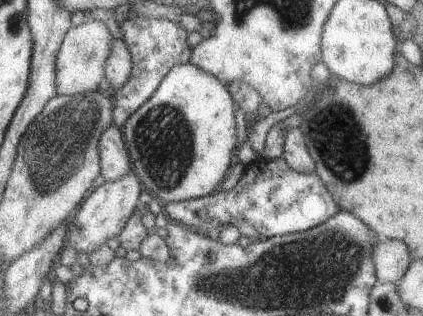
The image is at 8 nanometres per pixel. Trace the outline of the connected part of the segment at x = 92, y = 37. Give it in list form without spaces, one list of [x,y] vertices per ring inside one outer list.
[[[88,17],[82,25],[74,26],[67,35],[58,60],[59,94],[73,96],[101,90],[101,83],[105,79],[108,80],[108,62],[112,57],[115,43],[115,35],[105,21]]]

